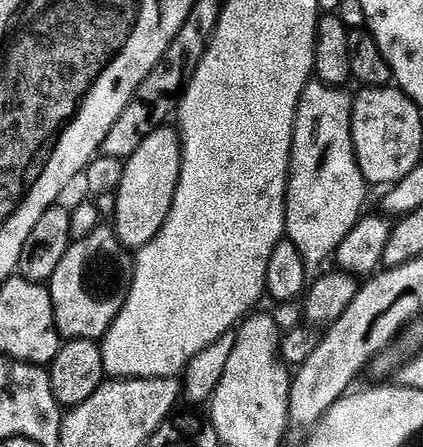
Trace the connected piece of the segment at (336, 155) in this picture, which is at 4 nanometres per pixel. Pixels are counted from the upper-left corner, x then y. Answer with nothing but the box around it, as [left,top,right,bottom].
[284,80,370,268]

